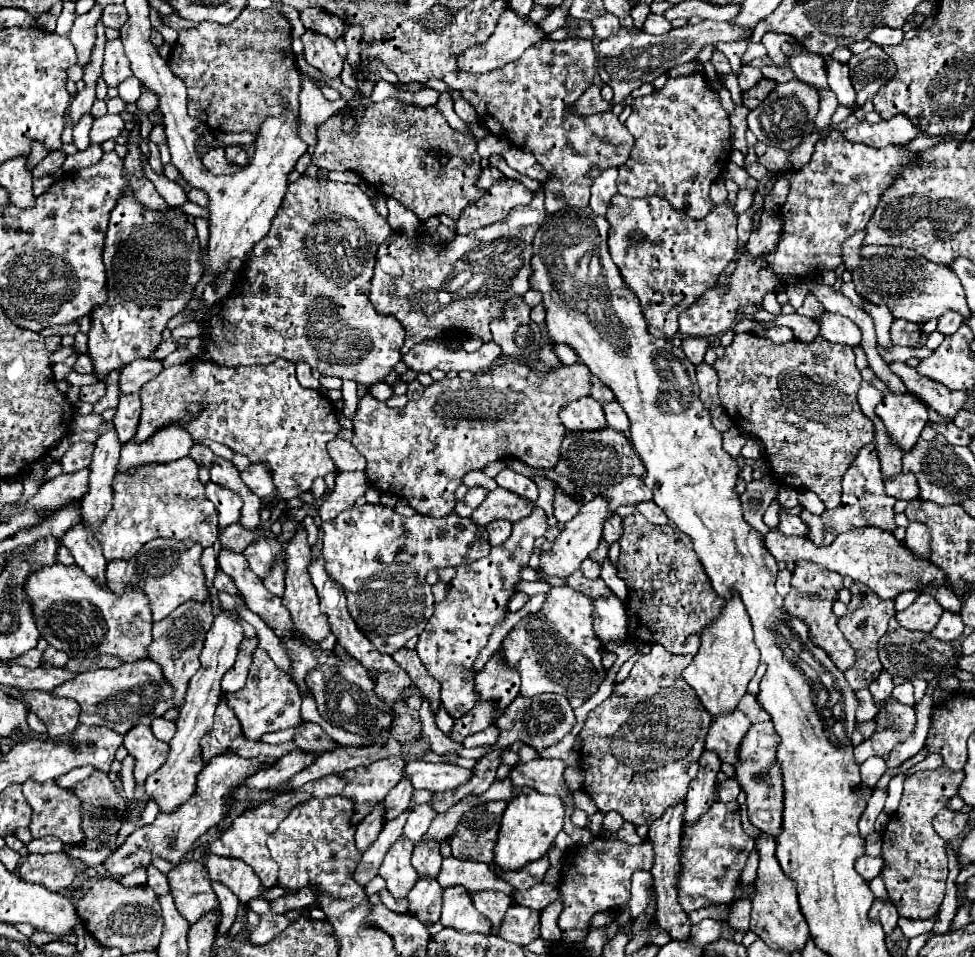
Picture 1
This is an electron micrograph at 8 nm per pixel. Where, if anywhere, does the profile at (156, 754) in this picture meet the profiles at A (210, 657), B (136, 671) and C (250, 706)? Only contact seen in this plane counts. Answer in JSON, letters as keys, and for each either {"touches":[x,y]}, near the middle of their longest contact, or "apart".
{"A":{"touches":[160,766]},"B":{"touches":[136,725]},"C":"apart"}

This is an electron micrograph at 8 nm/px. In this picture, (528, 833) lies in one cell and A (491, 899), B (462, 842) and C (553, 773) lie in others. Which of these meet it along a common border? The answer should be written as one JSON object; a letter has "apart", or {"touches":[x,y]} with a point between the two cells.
{"A":"apart","B":{"touches":[498,832]},"C":{"touches":[543,793]}}

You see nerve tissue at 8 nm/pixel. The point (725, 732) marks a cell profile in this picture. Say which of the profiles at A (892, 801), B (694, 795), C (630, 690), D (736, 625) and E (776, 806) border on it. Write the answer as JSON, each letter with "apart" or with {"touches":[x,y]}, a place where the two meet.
{"A":"apart","B":{"touches":[715,754]},"C":{"touches":[706,734]},"D":{"touches":[725,714]},"E":{"touches":[741,745]}}

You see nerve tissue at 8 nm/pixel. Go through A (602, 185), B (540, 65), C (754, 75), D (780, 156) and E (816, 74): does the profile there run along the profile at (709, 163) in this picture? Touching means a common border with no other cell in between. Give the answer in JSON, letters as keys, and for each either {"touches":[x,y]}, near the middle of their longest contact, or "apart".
{"A":{"touches":[616,180]},"B":{"touches":[632,146]},"C":"apart","D":"apart","E":"apart"}

